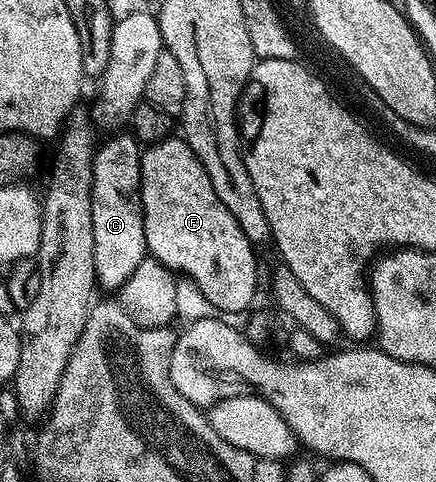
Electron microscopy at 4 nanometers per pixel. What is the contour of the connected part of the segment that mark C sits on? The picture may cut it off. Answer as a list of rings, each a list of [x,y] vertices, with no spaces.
[[[115,135],[95,152],[91,212],[93,213],[93,265],[98,286],[112,293],[134,275],[134,270],[148,254],[143,224],[143,202],[139,186],[141,144],[134,135]]]

